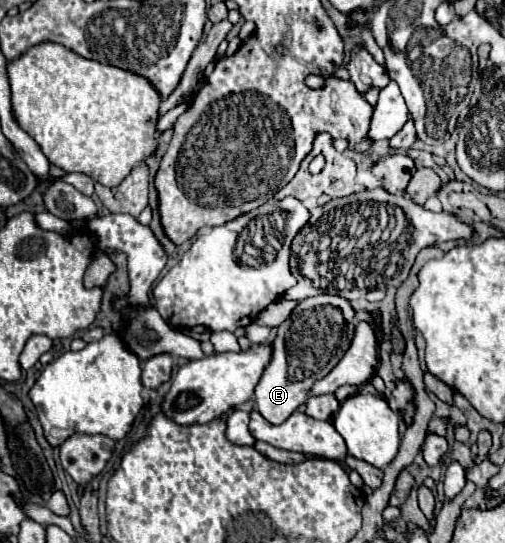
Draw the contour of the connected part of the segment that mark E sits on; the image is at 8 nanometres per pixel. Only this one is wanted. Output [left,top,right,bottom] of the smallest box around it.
[255,295,357,423]

